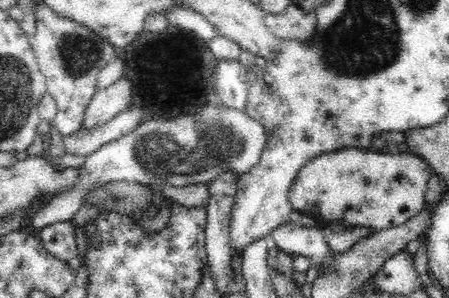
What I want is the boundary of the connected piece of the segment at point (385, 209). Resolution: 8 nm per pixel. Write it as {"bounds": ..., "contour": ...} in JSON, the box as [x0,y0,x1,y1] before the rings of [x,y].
{"bounds":[289,148,433,229],"contour":[[[374,148],[342,149],[315,157],[300,169],[289,192],[292,208],[319,221],[388,229],[424,211],[426,184],[433,169],[413,154],[386,153]]]}

